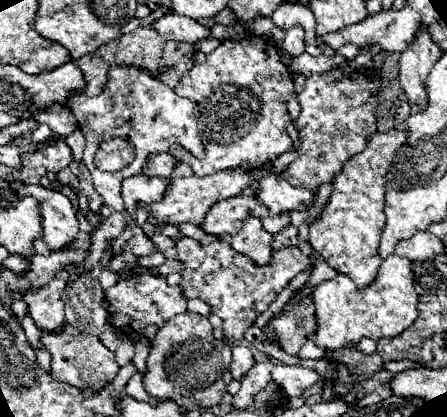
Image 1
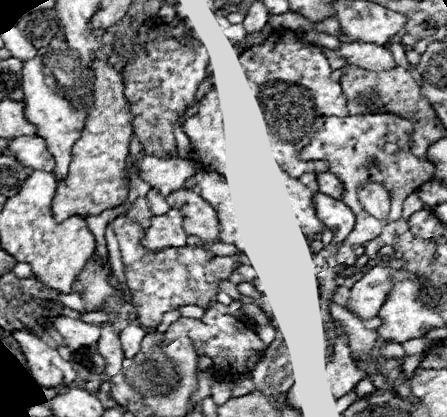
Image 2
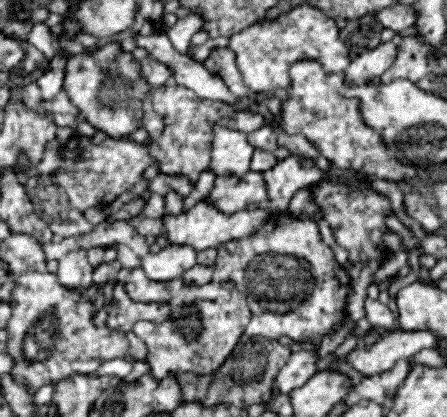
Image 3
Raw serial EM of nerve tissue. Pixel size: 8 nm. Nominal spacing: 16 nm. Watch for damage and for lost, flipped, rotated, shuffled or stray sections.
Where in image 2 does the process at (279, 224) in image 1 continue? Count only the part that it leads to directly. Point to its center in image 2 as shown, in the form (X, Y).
(159, 204)

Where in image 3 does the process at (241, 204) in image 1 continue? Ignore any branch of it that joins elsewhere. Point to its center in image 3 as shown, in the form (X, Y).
(229, 196)

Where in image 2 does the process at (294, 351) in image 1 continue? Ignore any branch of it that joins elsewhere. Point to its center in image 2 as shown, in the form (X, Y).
(95, 279)

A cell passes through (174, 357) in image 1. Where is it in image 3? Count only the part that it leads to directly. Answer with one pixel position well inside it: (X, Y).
(106, 86)

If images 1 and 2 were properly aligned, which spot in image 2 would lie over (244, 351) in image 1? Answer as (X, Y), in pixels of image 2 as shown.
(131, 330)

